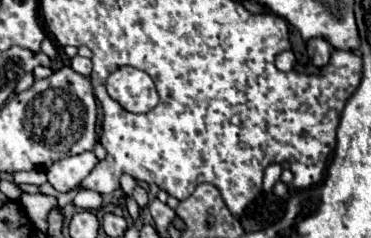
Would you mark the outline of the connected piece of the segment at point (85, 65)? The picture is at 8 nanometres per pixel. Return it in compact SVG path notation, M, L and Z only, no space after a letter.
M76 55L76 57L72 59L72 69L74 69L76 73L88 77L90 71L92 71L92 61L90 61L88 57L80 57L80 55Z

